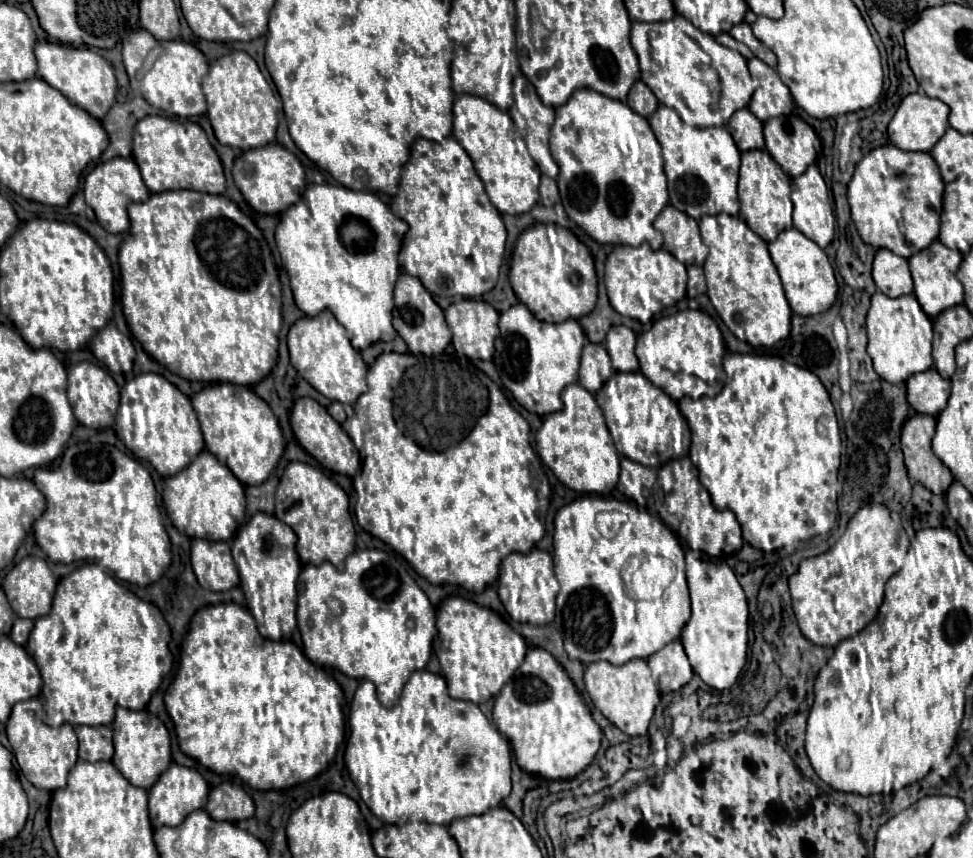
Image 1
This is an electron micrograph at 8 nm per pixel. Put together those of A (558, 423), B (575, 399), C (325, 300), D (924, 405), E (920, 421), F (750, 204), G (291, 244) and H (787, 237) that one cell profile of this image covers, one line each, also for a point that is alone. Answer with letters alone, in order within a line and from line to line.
A B
C G
D
E
F
H

